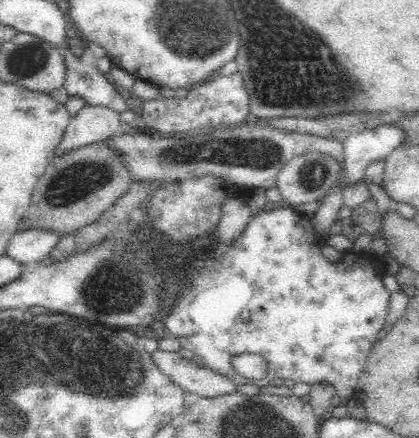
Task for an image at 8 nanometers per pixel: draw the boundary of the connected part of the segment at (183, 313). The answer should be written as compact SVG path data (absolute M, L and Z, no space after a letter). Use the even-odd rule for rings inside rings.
M281 204L279 206L269 206L268 209L252 217L248 229L244 235L234 244L234 247L227 249L223 245L211 246L211 254L209 256L201 256L199 262L193 262L193 268L189 270L189 274L185 276L191 287L184 293L184 297L179 301L178 305L170 313L159 326L161 332L168 336L176 337L181 343L181 348L192 351L195 356L203 359L204 366L235 380L239 385L254 384L255 386L263 386L270 389L274 380L282 381L286 378L295 380L295 382L309 383L327 383L336 388L336 395L344 401L346 398L354 398L357 382L363 372L365 363L367 362L368 353L374 344L374 339L378 336L381 328L387 324L389 312L392 311L392 293L385 287L385 268L379 264L377 256L371 256L368 252L367 256L363 251L348 250L341 255L340 259L329 260L322 251L323 241L316 236L312 219L306 215L301 215L292 206ZM243 353L260 354L267 361L267 374L262 379L245 378L239 374L233 366L232 360L234 356Z

